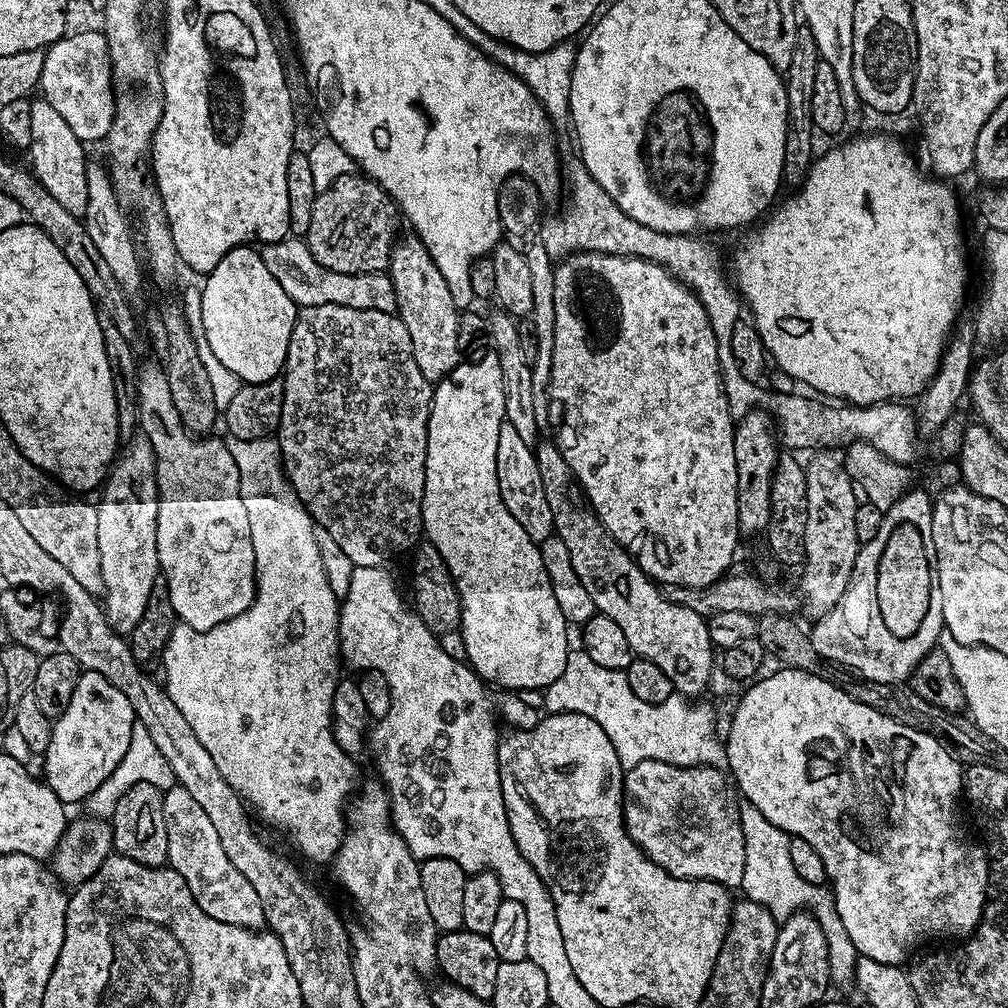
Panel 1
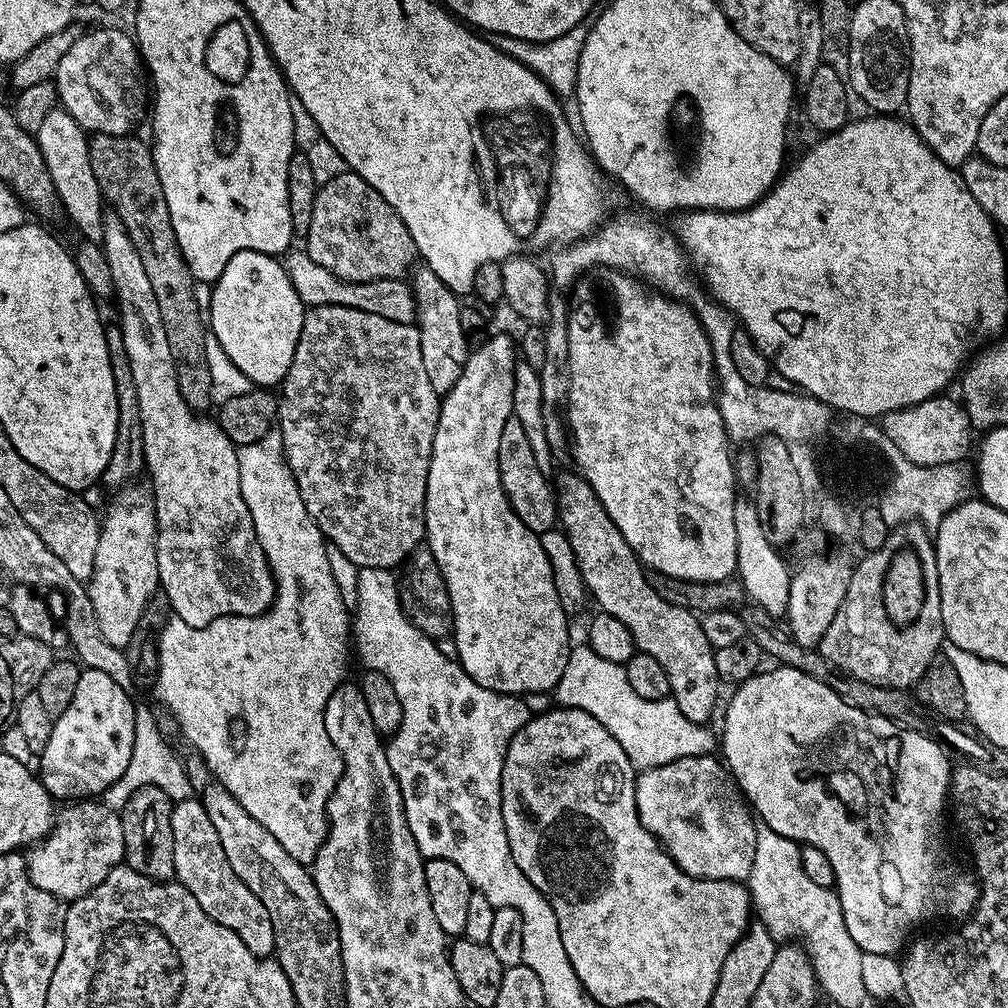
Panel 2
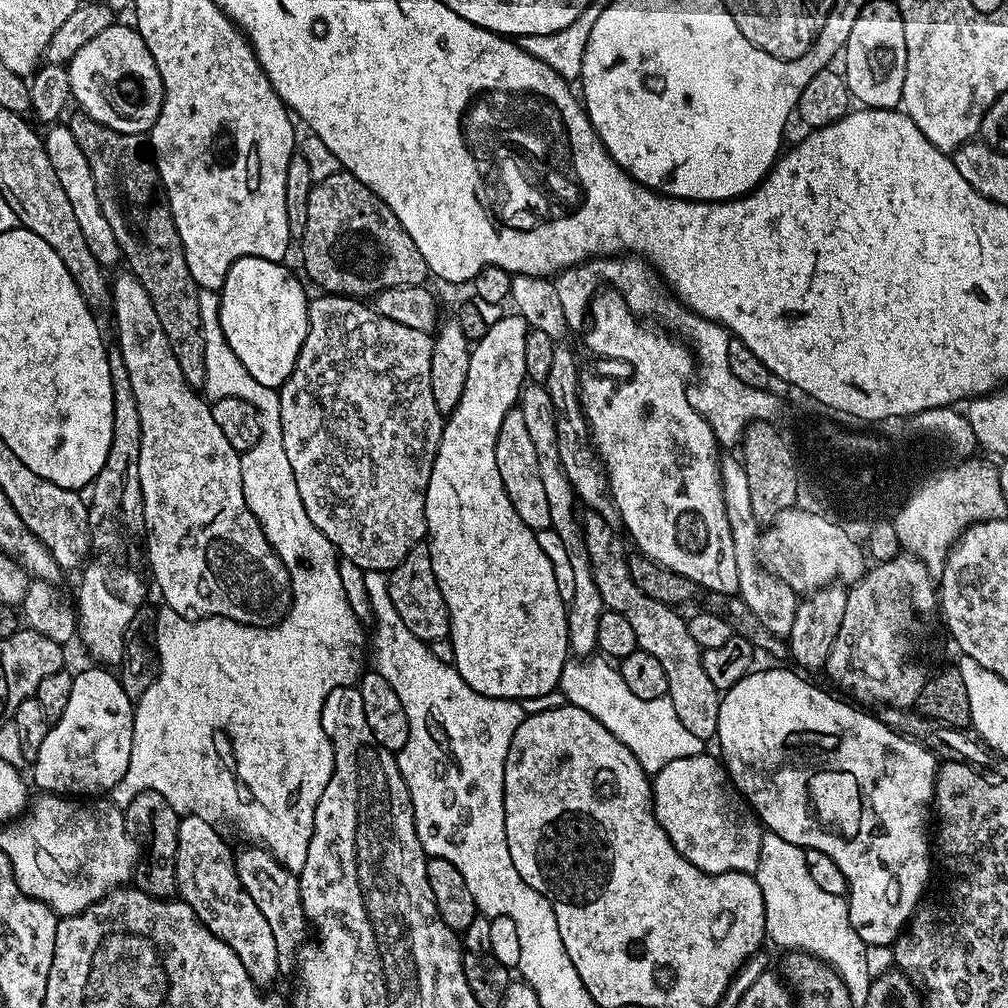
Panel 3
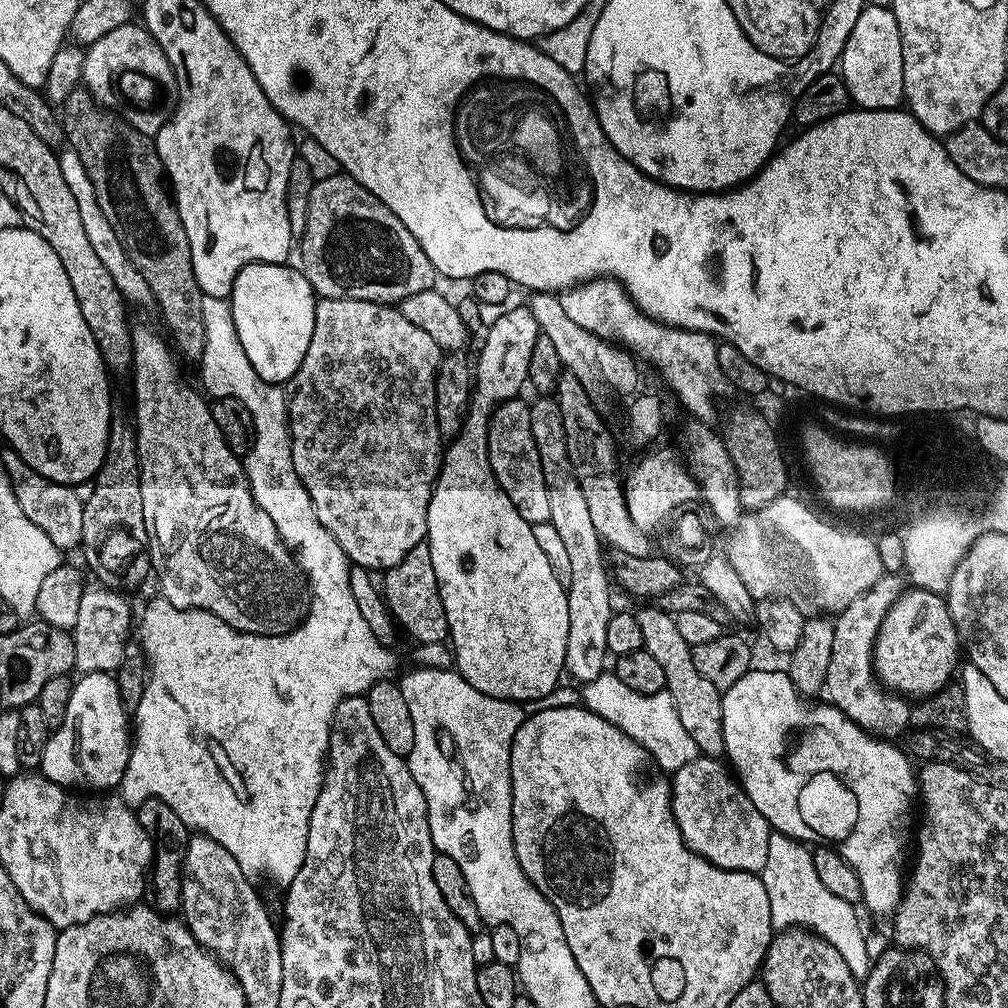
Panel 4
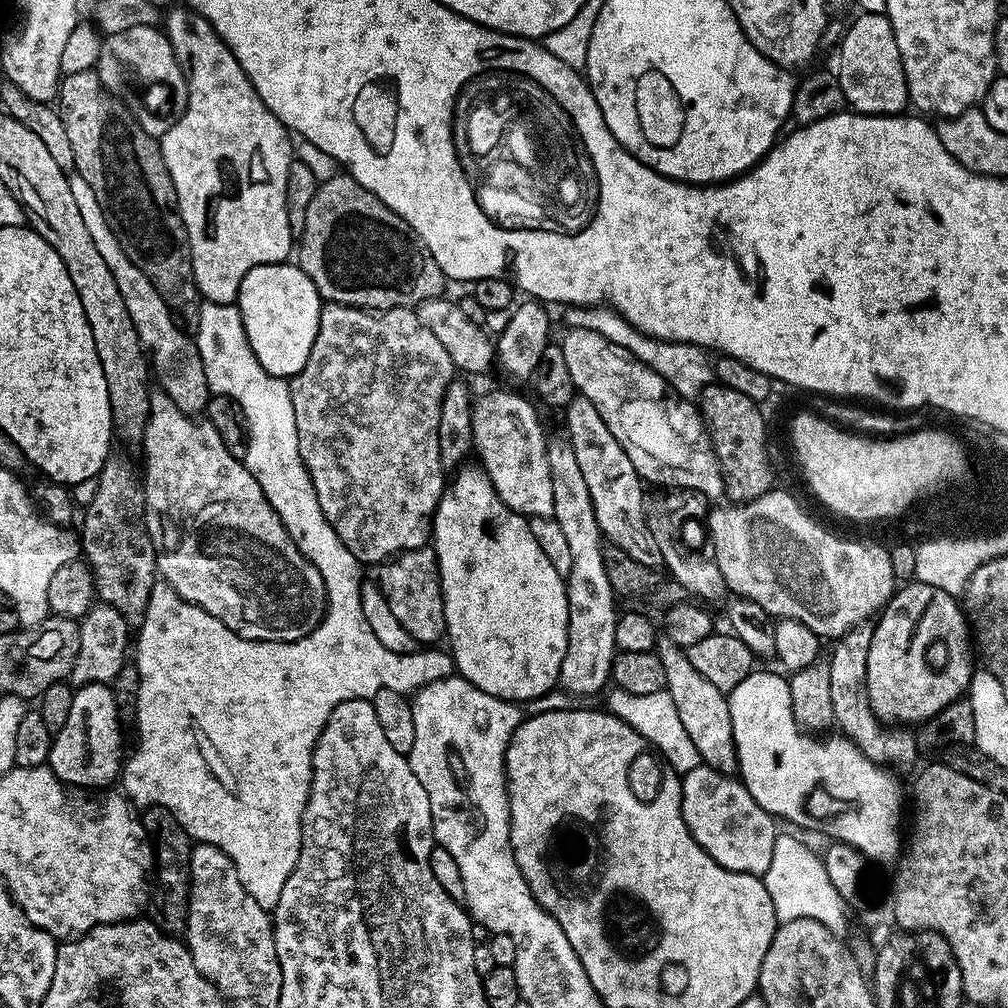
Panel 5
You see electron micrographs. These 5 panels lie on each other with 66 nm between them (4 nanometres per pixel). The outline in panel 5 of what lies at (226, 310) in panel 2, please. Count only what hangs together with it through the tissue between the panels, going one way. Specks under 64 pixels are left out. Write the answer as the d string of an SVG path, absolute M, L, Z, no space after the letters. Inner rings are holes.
M299 263L254 266L242 278L238 307L250 342L250 350L262 362L262 370L275 376L299 376L310 358L318 334L322 297L314 282L301 270Z

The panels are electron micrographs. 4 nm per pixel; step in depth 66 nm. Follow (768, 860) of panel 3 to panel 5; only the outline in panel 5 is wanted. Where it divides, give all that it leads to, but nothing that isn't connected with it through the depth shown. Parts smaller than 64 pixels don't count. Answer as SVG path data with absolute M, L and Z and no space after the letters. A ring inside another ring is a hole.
M781 835L774 842L770 870L764 872L762 879L770 894L770 902L774 902L777 921L814 918L814 922L822 922L822 926L826 926L826 930L830 930L835 936L845 935L850 908L838 894L838 890L834 890L819 851L815 852L810 845L803 844L796 836Z

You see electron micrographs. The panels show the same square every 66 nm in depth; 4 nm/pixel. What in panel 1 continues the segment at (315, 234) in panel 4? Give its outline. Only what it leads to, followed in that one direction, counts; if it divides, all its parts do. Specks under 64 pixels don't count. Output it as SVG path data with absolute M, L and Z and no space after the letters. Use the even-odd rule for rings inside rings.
M363 174L343 176L338 178L338 182L334 182L334 186L324 192L317 192L314 210L310 213L310 230L306 243L314 258L330 270L338 270L342 274L382 272L392 260L392 245L397 235L396 220L398 221L397 205L384 193L382 186Z

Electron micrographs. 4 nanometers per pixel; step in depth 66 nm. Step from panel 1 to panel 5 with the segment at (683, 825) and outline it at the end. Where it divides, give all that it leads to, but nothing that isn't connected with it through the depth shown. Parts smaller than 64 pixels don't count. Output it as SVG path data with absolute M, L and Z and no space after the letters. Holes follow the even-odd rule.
M698 767L683 773L680 782L680 793L682 794L682 818L694 834L698 846L714 858L723 868L729 868L735 872L745 872L751 876L763 877L766 870L770 870L770 858L774 854L774 842L778 838L776 832L777 821L746 790L746 786L735 775L727 776L713 768Z

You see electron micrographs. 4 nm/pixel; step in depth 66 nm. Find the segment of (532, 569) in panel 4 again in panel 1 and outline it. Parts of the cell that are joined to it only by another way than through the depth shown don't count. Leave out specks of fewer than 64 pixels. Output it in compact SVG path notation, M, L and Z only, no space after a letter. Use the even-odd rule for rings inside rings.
M484 354L473 364L462 362L448 376L435 381L432 390L432 409L428 419L426 442L426 486L422 502L423 535L442 554L442 562L450 570L462 602L462 618L458 636L464 639L467 663L476 675L489 685L497 684L504 690L550 687L562 670L570 651L570 626L558 610L554 590L550 590L550 574L542 562L540 545L535 544L506 510L498 486L498 430L506 422L506 390L502 378L500 358Z

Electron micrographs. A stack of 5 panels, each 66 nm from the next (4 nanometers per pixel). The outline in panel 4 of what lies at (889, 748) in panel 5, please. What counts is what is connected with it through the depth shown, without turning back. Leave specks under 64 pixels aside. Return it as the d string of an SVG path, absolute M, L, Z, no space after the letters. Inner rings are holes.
M885 574L869 592L862 594L862 598L856 598L844 612L835 617L834 650L830 650L830 670L826 670L826 682L824 683L827 703L832 704L838 710L842 710L842 714L846 714L846 718L853 720L859 728L864 728L867 732L871 732L873 736L881 738L900 738L896 737L900 735L903 737L912 724L912 704L905 697L889 692L877 680L876 669L873 667L876 635L886 618L886 614L906 588L905 581L903 579L900 581L896 576L899 575Z

